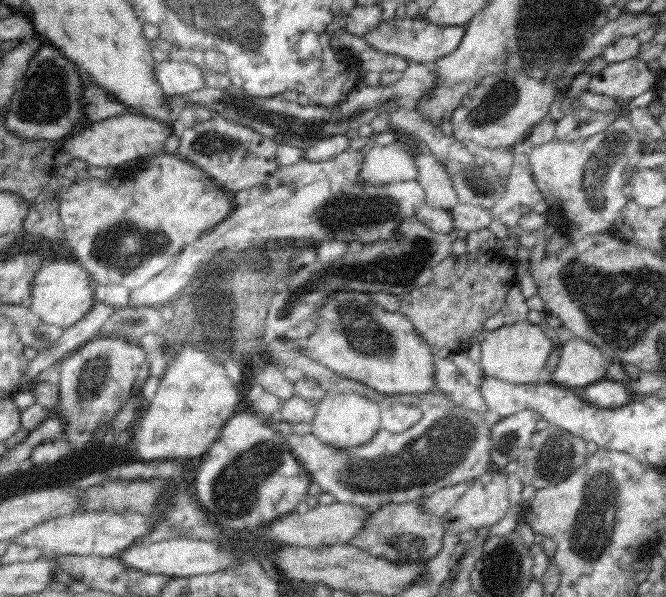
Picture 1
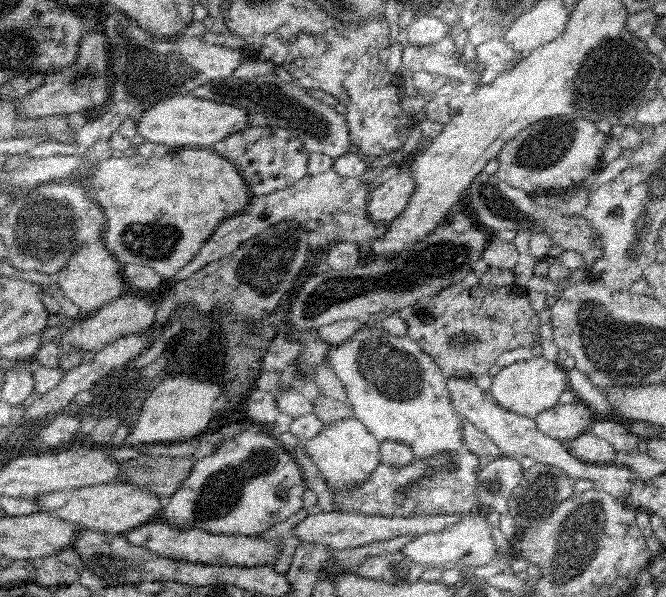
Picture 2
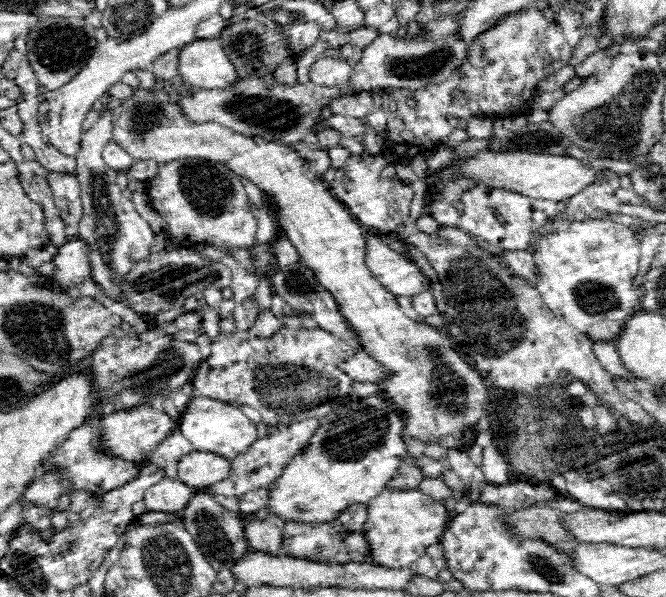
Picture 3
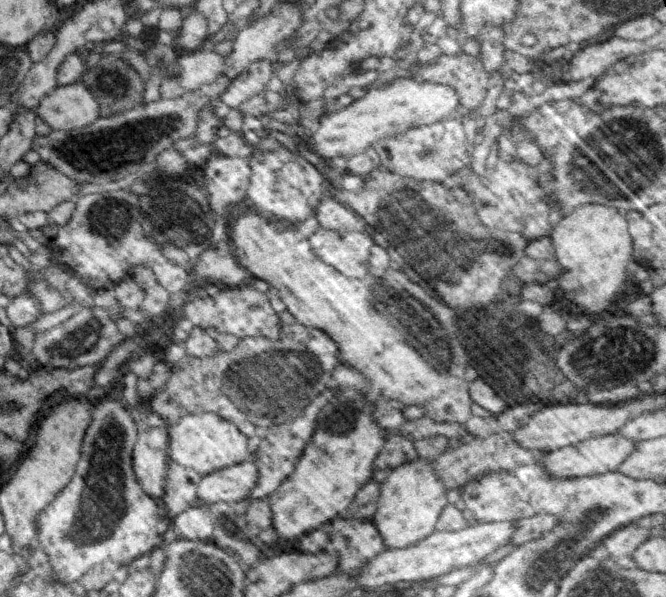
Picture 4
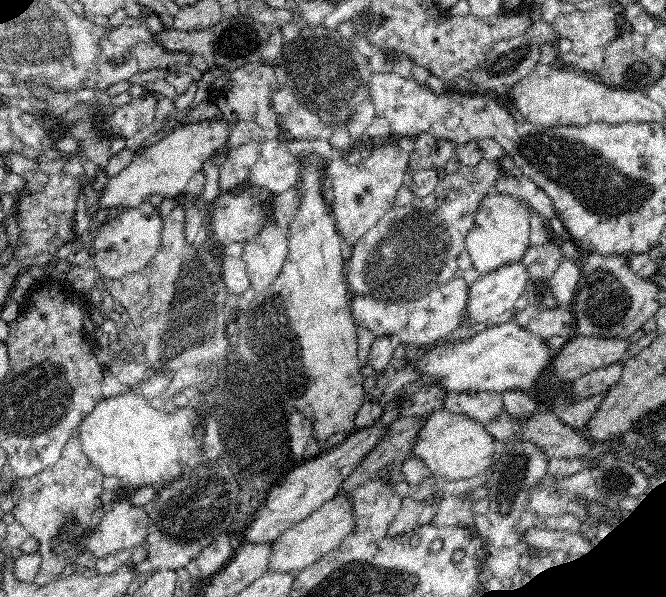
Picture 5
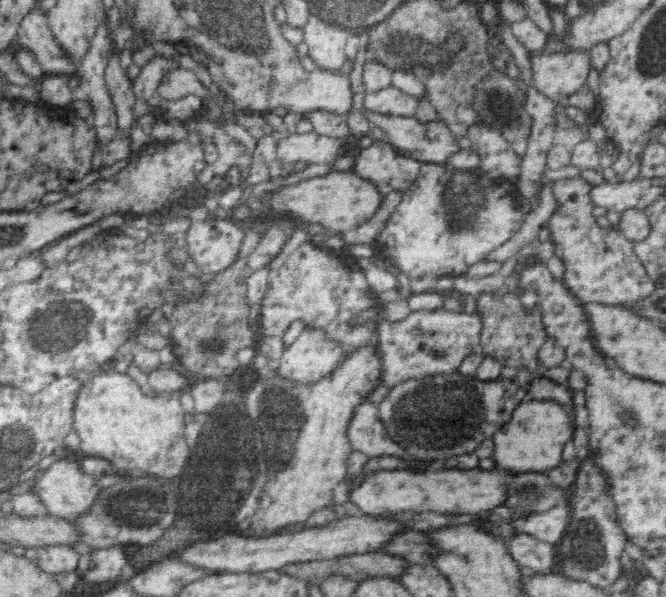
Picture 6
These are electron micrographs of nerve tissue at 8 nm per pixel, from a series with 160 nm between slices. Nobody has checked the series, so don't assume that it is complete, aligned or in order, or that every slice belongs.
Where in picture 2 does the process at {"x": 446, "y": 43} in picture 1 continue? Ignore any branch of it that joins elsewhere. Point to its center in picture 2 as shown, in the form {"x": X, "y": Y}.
{"x": 441, "y": 58}

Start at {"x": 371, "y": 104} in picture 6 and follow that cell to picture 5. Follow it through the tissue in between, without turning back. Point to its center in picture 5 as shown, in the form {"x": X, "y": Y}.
{"x": 203, "y": 15}

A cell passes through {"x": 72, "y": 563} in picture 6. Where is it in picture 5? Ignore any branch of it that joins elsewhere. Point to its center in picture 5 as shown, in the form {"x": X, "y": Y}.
{"x": 160, "y": 588}

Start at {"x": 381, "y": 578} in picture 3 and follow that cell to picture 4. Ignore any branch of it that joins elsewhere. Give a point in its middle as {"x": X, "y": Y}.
{"x": 276, "y": 577}

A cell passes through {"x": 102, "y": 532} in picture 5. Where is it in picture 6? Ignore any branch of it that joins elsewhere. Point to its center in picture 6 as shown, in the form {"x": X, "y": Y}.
{"x": 68, "y": 493}

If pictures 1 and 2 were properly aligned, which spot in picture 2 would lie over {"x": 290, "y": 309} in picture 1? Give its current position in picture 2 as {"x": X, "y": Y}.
{"x": 306, "y": 312}

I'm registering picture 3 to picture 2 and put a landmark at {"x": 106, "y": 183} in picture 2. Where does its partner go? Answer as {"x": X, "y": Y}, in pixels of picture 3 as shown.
{"x": 650, "y": 239}

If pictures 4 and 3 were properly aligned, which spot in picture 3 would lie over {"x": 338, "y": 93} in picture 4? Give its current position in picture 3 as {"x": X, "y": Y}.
{"x": 452, "y": 138}

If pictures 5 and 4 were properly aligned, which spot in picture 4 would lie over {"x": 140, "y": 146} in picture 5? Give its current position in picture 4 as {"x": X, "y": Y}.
{"x": 341, "y": 103}

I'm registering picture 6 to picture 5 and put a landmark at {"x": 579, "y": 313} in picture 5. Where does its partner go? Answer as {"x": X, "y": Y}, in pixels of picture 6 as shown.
{"x": 552, "y": 552}

